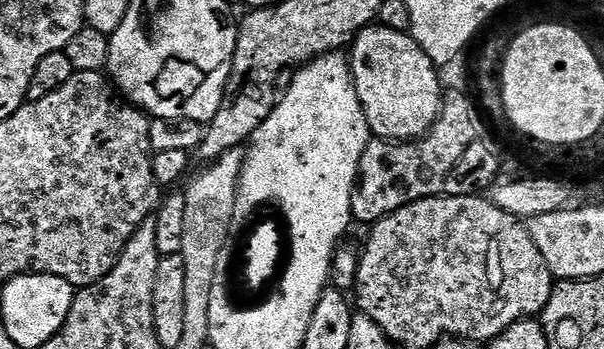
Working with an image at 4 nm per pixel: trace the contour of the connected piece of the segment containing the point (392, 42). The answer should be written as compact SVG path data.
M382 26L365 27L351 41L349 59L357 98L365 110L365 118L371 128L372 137L392 142L406 142L427 135L428 130L437 122L445 97L443 88L439 85L440 69L429 58L429 54L421 50L421 46L410 34Z

